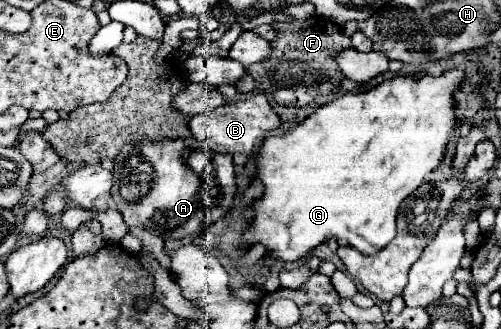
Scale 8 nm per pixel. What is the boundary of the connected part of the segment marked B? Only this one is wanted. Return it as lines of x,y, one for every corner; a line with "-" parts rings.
254,95
246,101
226,103
214,111
198,113
188,123
190,131
204,145
204,149
212,149
216,153
230,153
234,157
234,165
238,165
238,167
246,165
252,159
256,139
278,133
280,125
282,125
280,117
274,113
274,109
270,107
270,103
264,95

